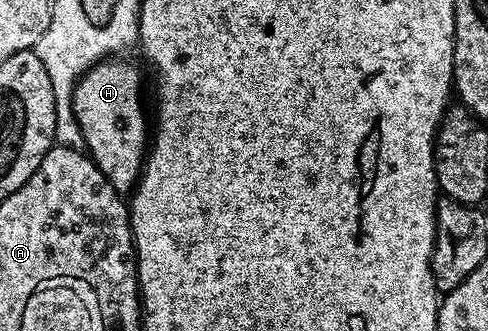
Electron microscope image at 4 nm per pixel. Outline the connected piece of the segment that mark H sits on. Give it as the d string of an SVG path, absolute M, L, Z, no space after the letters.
M110 57L81 76L77 88L73 90L73 112L89 158L101 170L103 177L111 181L115 190L129 193L137 186L141 168L147 158L147 131L145 135L145 111L141 108L141 71L135 64L121 58L125 57Z

